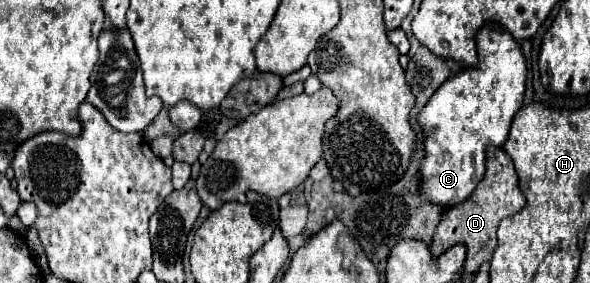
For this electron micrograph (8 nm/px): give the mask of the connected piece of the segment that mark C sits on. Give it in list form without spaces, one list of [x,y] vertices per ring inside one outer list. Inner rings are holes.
[[[484,25],[476,37],[478,65],[452,75],[428,105],[418,123],[424,129],[426,157],[422,161],[422,199],[442,207],[466,201],[484,177],[484,153],[488,145],[502,147],[514,113],[522,107],[526,83],[526,59],[518,41],[500,25]]]

